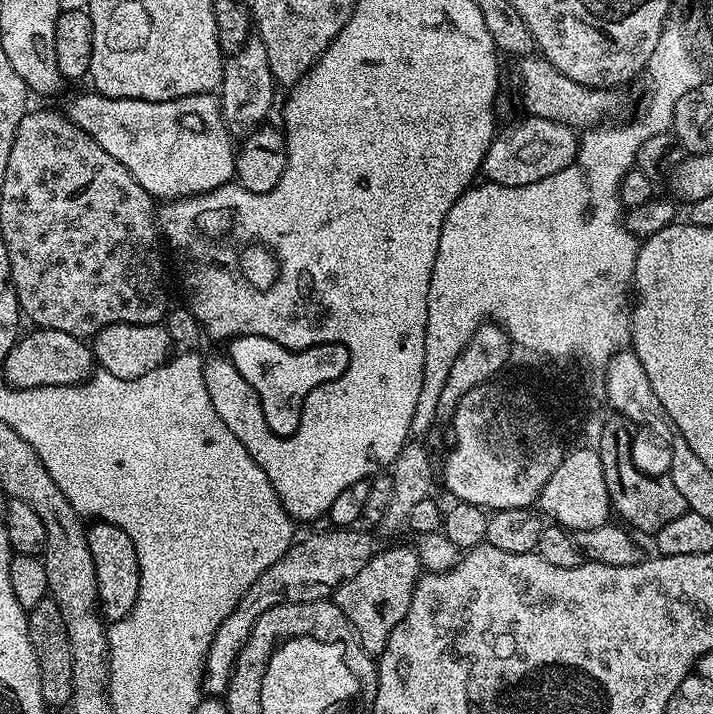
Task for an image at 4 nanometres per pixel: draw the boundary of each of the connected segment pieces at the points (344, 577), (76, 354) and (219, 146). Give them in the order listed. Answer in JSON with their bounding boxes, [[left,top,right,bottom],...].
[[202,527,377,698],[2,328,94,388],[66,90,236,202]]

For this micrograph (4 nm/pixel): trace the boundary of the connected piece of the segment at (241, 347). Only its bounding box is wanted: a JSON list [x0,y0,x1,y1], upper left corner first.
[228,335,350,437]

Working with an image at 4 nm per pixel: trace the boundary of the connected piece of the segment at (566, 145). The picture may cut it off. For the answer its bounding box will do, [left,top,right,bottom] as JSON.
[482,115,580,188]

